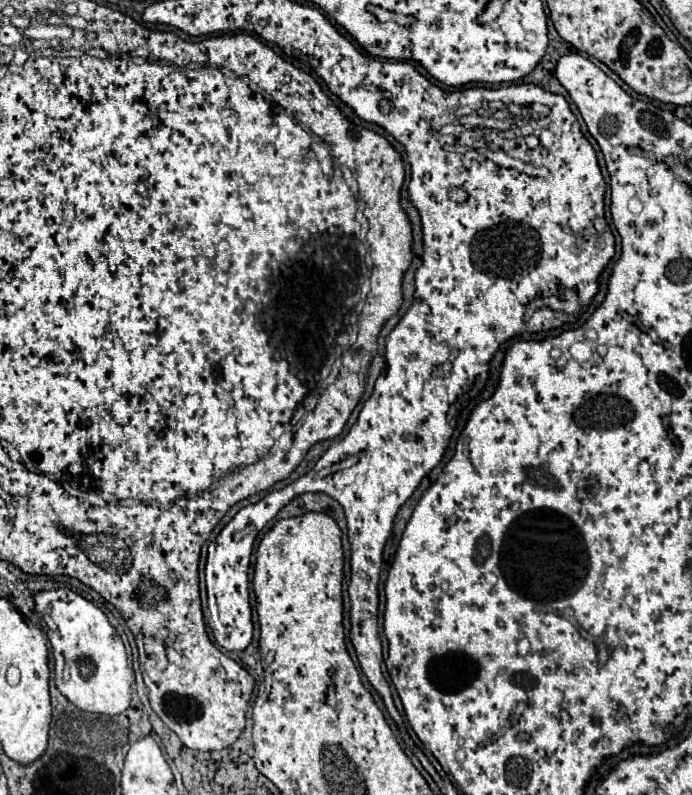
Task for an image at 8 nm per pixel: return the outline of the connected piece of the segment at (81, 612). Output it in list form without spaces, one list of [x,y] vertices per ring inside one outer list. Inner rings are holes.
[[[68,588],[42,590],[34,596],[34,602],[40,614],[40,626],[52,644],[56,688],[82,710],[104,716],[124,712],[130,706],[134,672],[128,668],[122,638],[106,614]]]

